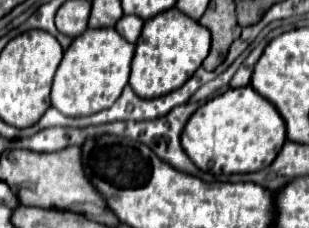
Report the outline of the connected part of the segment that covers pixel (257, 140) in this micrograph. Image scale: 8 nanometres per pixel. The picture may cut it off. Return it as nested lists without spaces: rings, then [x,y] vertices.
[[[250,85],[228,89],[226,93],[200,105],[188,119],[182,135],[182,149],[192,163],[212,175],[250,173],[268,167],[276,159],[276,151],[286,141],[284,119],[272,103],[258,95]]]

